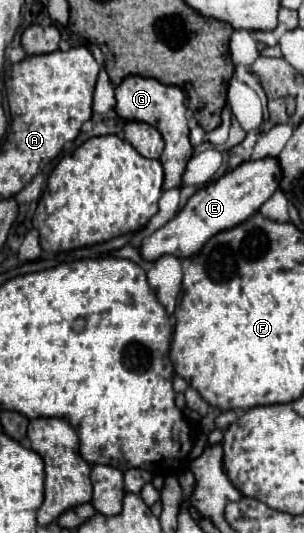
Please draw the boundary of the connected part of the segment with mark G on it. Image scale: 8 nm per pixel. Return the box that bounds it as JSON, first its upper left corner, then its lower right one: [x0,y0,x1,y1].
[116,76,194,190]

